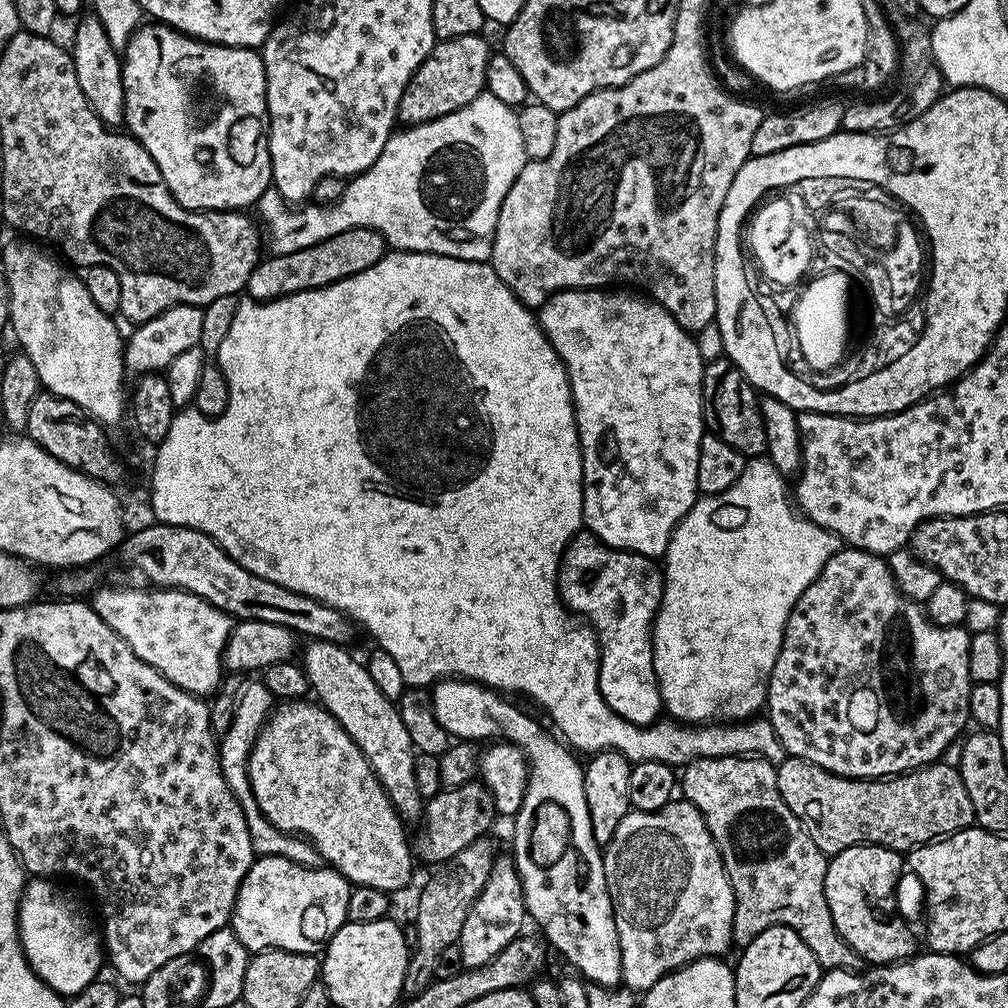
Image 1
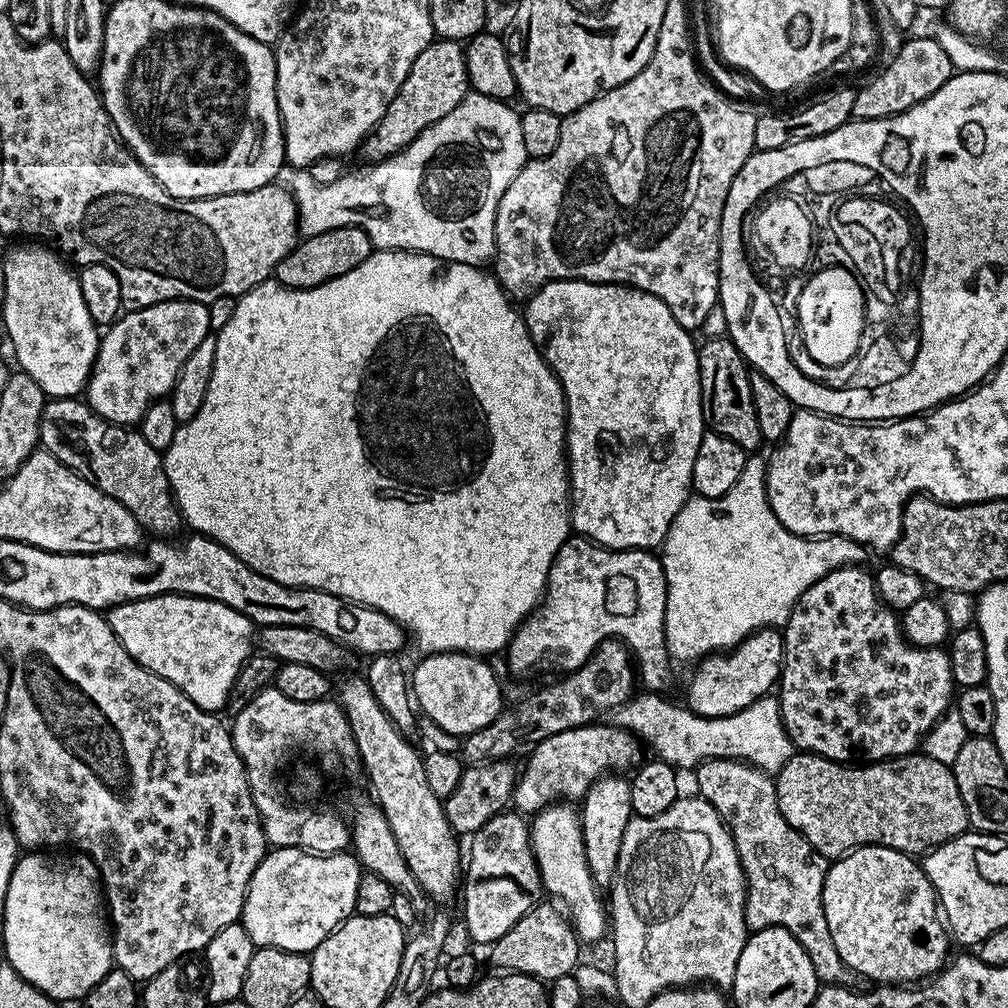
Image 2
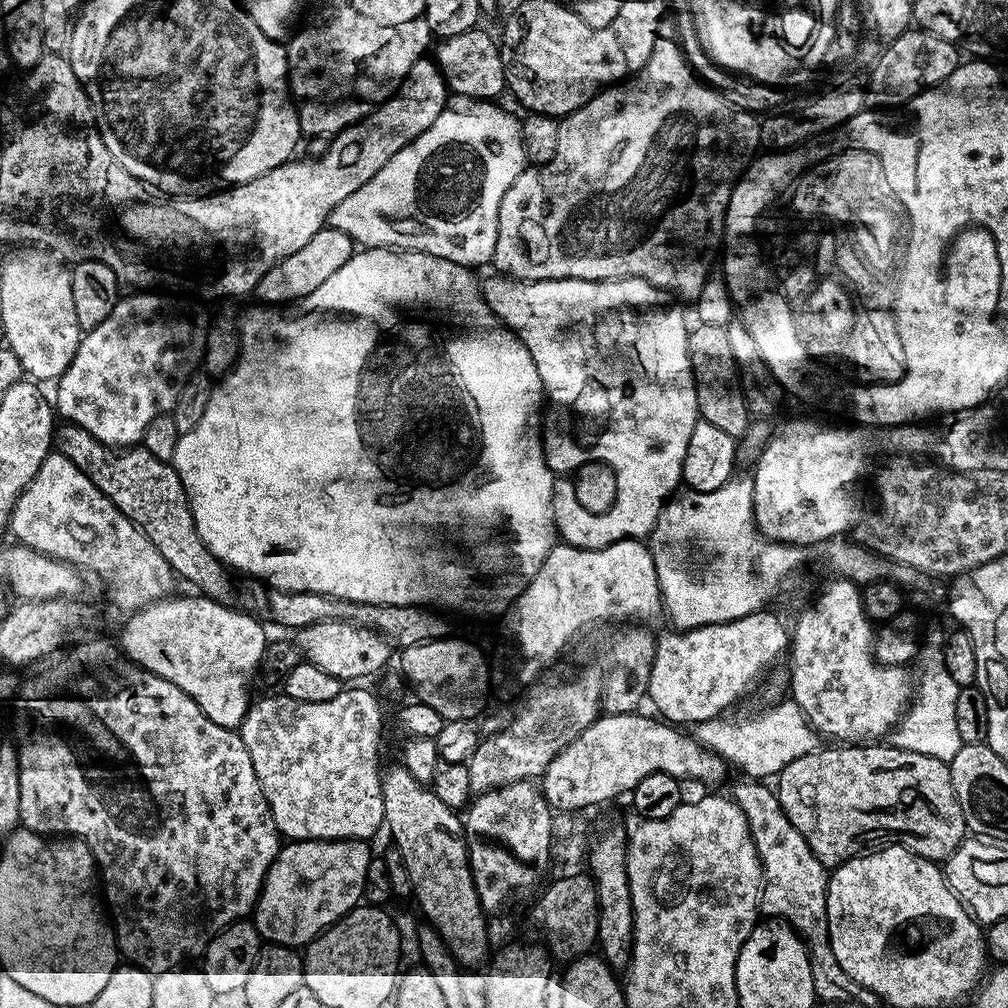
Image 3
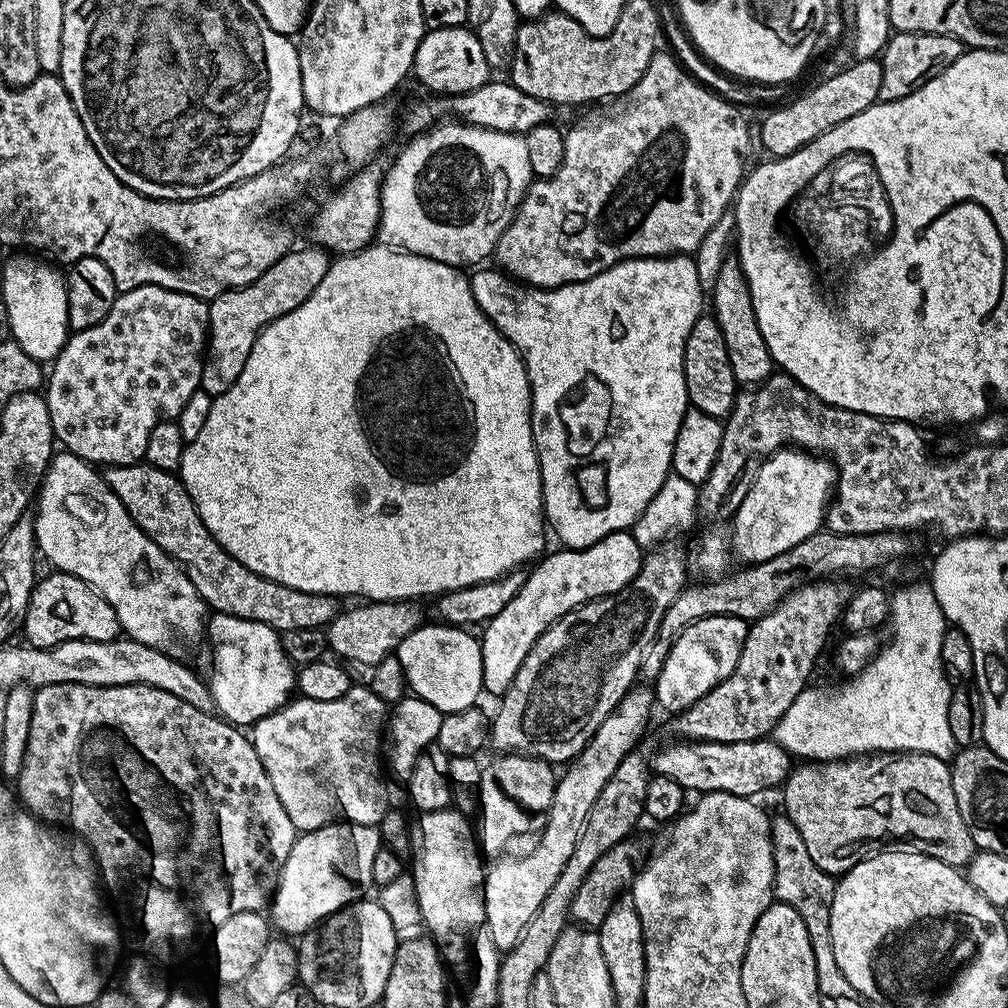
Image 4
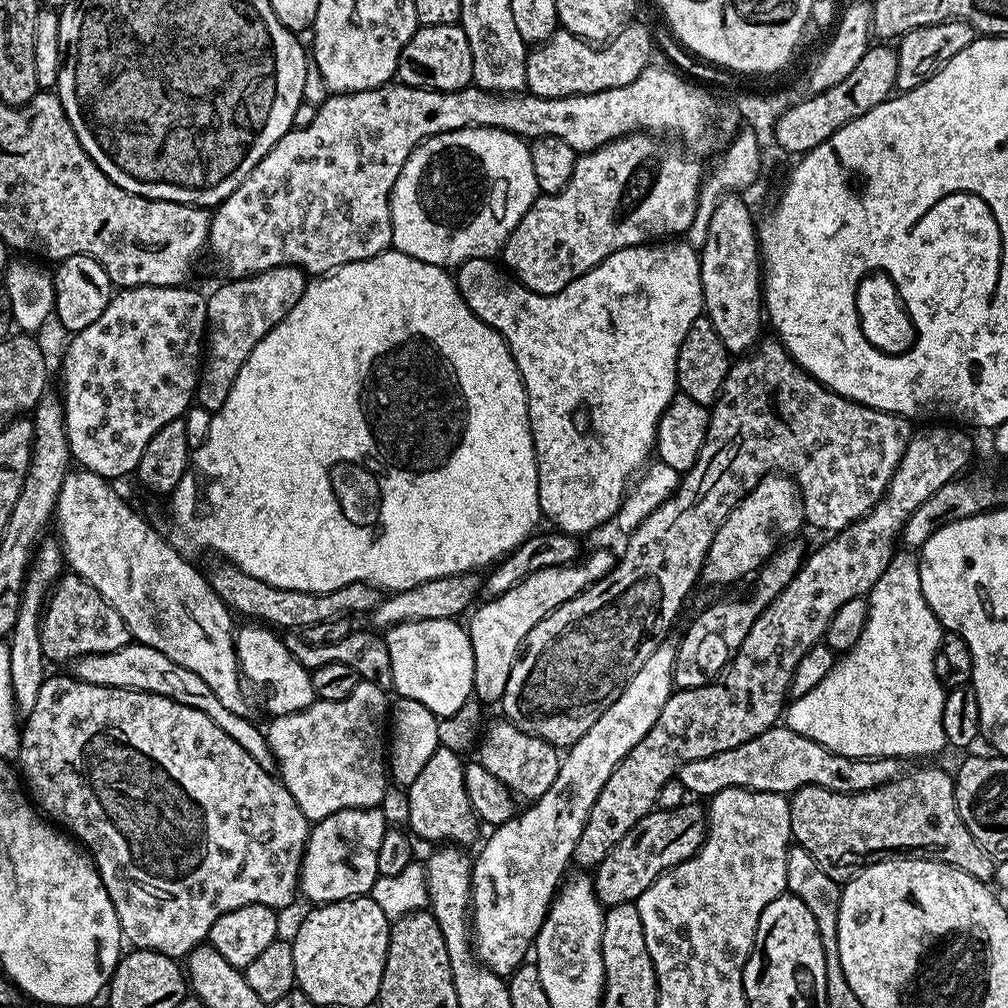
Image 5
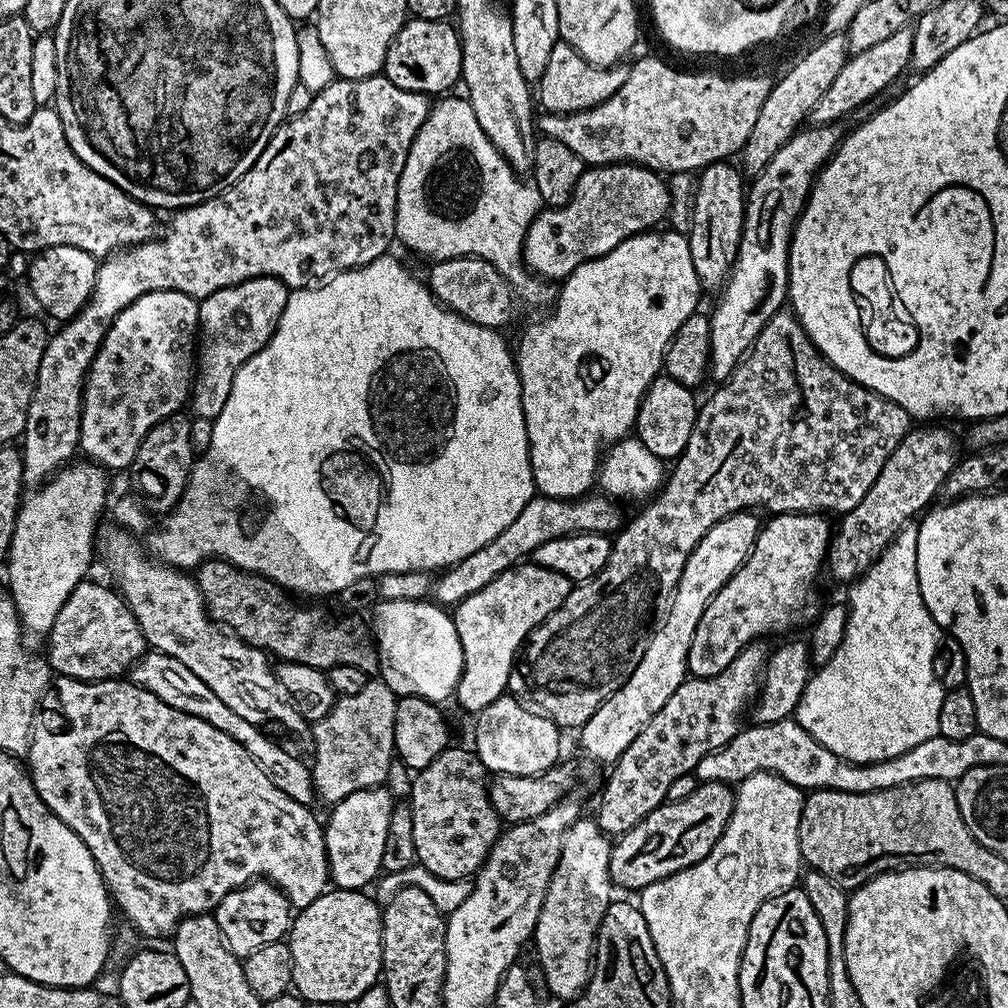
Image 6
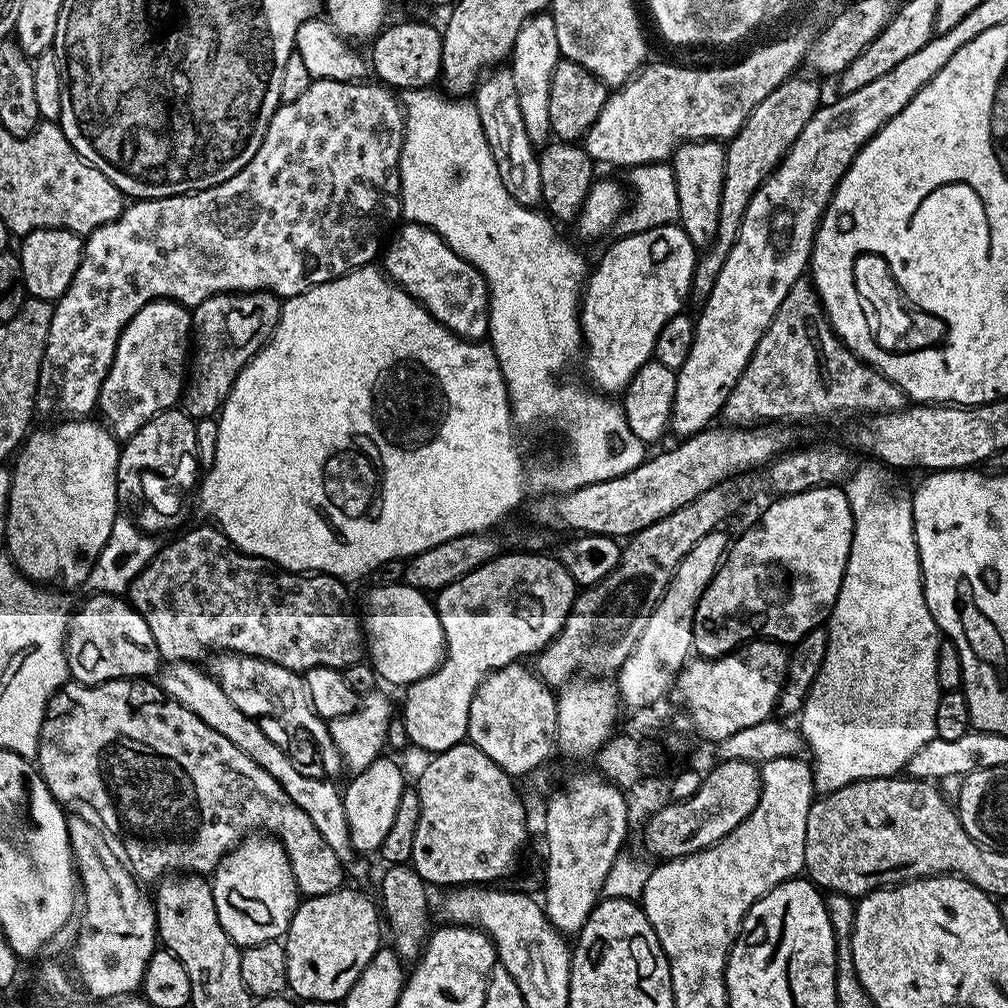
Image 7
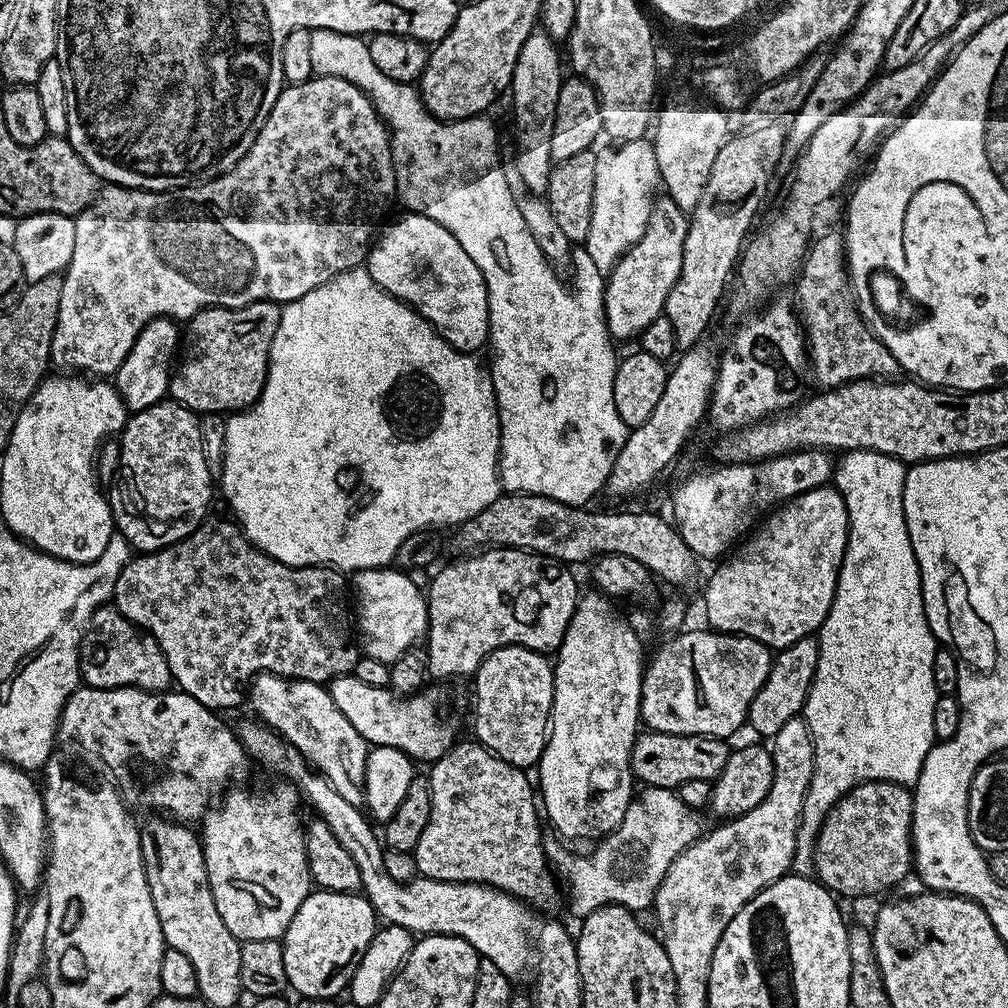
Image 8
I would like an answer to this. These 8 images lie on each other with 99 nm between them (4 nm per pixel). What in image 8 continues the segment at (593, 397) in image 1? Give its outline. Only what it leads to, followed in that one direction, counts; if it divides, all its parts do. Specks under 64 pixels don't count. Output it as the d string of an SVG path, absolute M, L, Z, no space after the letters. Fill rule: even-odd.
M671 198L657 199L652 217L642 238L629 252L617 260L614 270L607 273L604 285L604 317L608 320L608 335L613 341L639 337L661 316L664 303L678 282L686 246L689 217ZM408 212L401 220L390 224L375 237L368 250L366 267L370 278L432 323L450 347L469 354L483 344L485 347L490 340L488 291L478 266L474 266L474 258L470 258L470 254L462 250L458 238L454 238L446 226L434 222L434 218Z

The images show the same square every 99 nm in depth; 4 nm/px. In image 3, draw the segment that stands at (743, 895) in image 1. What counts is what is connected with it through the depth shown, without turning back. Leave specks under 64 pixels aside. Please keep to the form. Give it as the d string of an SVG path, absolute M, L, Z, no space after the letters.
M744 778L741 781L741 784L733 786L730 796L740 807L742 814L746 814L748 828L752 831L752 840L756 844L756 852L760 856L760 868L764 871L760 912L768 915L765 917L787 922L796 931L796 935L803 940L804 947L808 950L808 961L812 967L814 990L821 1001L833 1000L834 1003L840 1004L843 1000L856 1000L859 996L863 997L865 995L864 987L858 982L854 982L854 978L850 978L850 974L846 974L846 970L842 970L838 958L834 958L834 950L828 933L829 869L814 854L814 850L810 850L806 838L802 838L802 834L798 834L798 830L790 822L790 818L786 818L775 791L769 785L768 788L764 785L767 783L757 782L752 778Z

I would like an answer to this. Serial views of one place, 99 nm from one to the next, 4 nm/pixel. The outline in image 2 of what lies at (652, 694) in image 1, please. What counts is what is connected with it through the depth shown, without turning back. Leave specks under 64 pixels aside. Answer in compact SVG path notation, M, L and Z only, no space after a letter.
M579 534L573 535L560 547L550 566L548 587L539 605L521 622L508 642L508 668L516 676L528 676L531 672L548 672L551 668L556 674L567 674L583 664L596 651L596 645L600 641L622 640L628 645L638 665L639 683L643 687L645 684L649 693L663 693L674 667L668 655L664 633L664 607L667 597L664 565L659 555L638 548L604 548Z

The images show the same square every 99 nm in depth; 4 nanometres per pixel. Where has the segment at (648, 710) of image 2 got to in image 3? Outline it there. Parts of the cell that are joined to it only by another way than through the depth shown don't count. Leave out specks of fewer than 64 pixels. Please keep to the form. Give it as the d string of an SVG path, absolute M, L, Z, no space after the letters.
M791 698L781 699L768 707L772 708L766 709L761 716L744 716L741 720L717 718L697 724L694 738L703 748L716 752L735 769L741 768L745 777L775 777L786 765L794 762L794 758L802 758L802 754L813 751L817 747L818 736Z

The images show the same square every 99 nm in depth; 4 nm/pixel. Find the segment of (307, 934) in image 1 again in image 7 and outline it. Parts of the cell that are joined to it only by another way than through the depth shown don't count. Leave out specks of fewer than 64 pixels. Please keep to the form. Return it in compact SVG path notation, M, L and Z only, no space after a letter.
M379 758L361 772L355 773L351 779L353 780L348 785L343 785L342 795L348 829L352 831L352 846L360 854L379 853L382 838L386 838L386 833L390 831L394 813L398 810L398 801L401 800L406 787L404 772L394 761Z

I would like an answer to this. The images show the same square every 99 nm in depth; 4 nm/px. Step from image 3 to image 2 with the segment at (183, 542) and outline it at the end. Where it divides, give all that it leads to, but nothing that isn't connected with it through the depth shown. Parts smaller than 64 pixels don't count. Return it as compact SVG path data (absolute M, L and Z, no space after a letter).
M52 398L42 410L39 447L82 478L91 480L110 498L122 502L145 533L152 532L148 534L156 538L172 538L182 528L180 510L164 469L164 457L135 427L109 424L83 399Z

